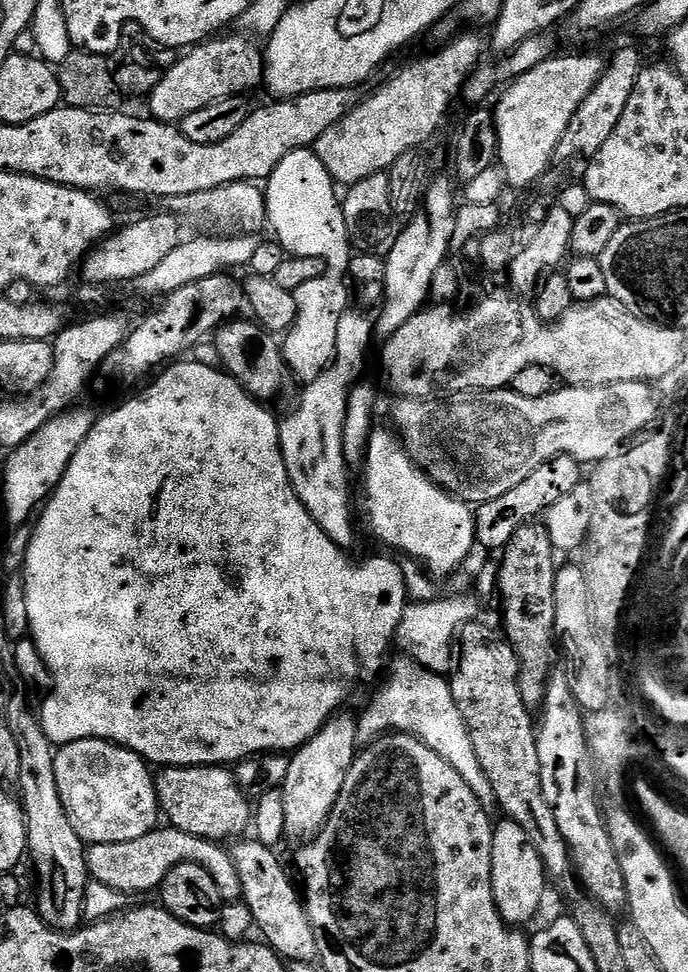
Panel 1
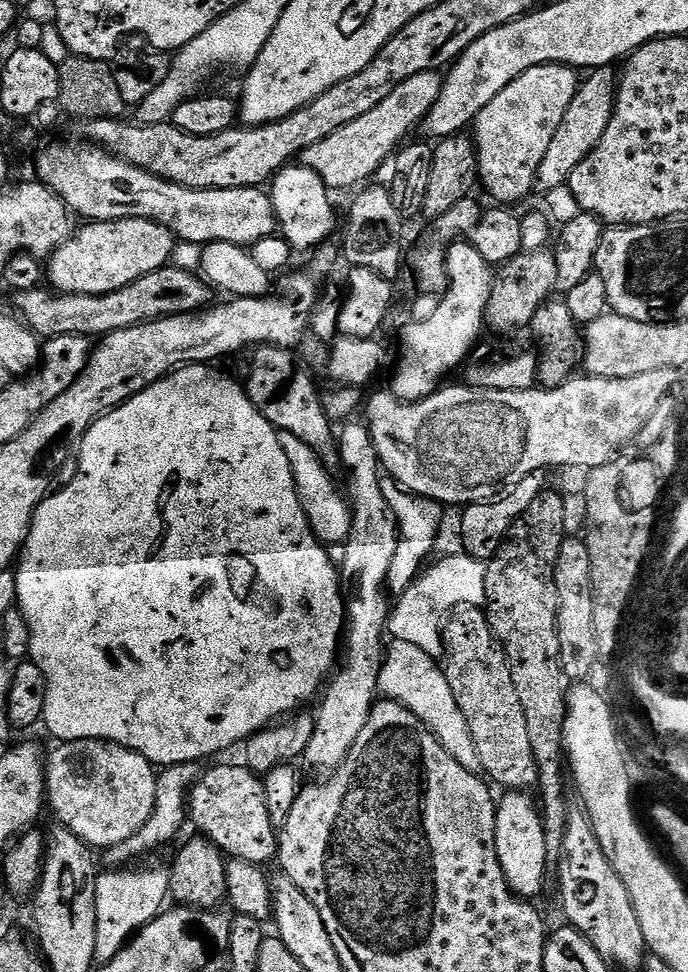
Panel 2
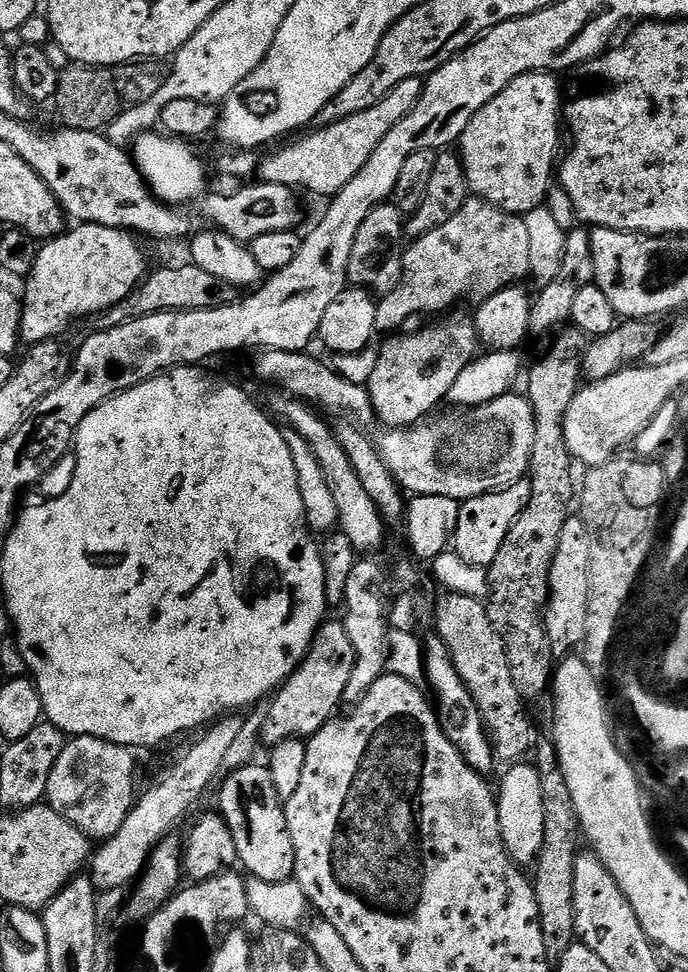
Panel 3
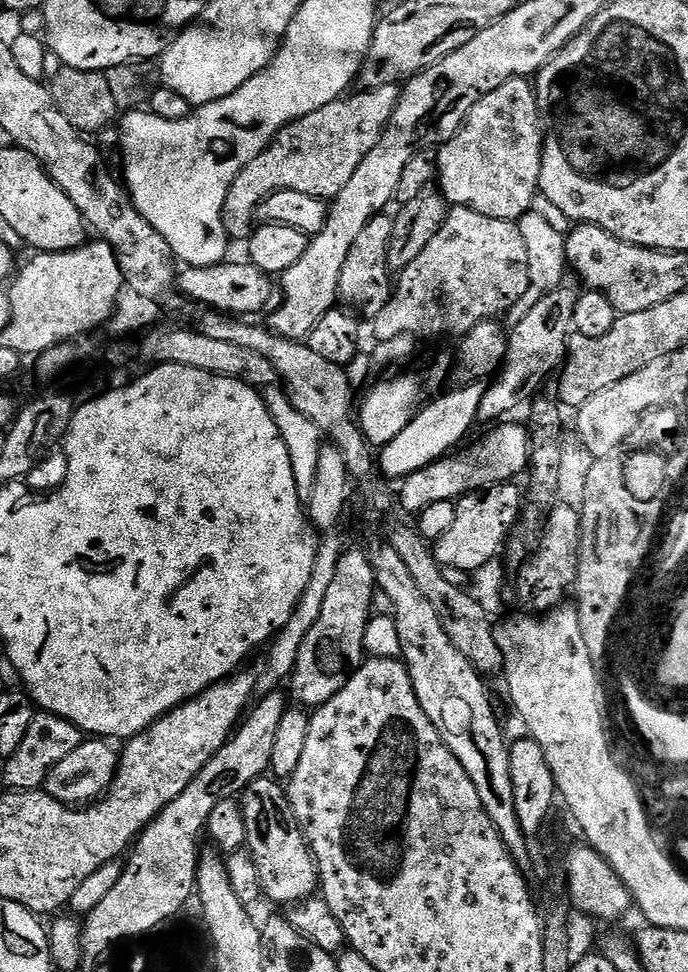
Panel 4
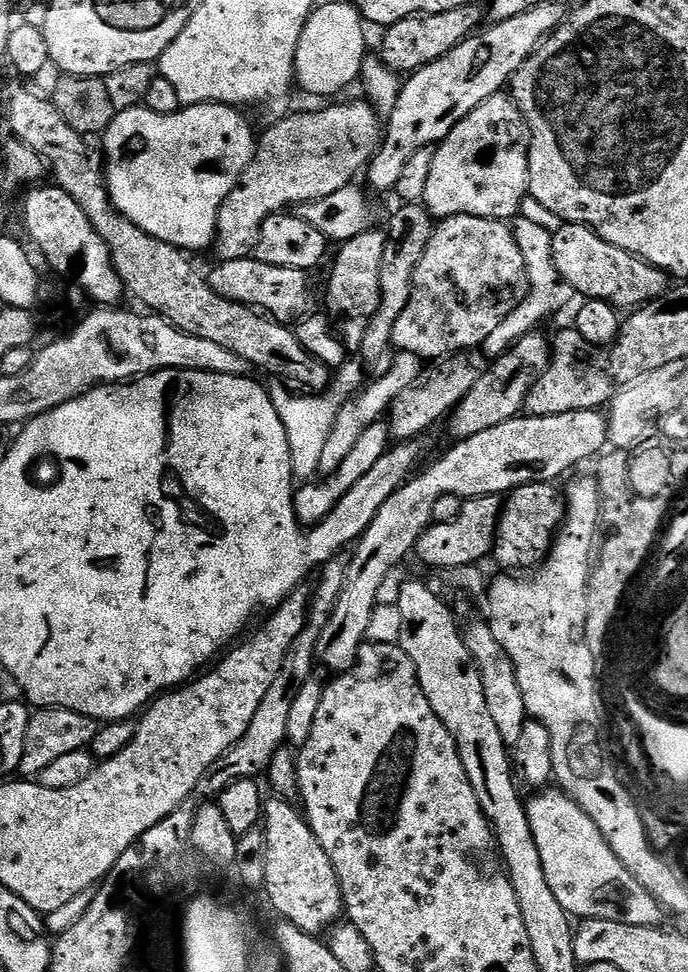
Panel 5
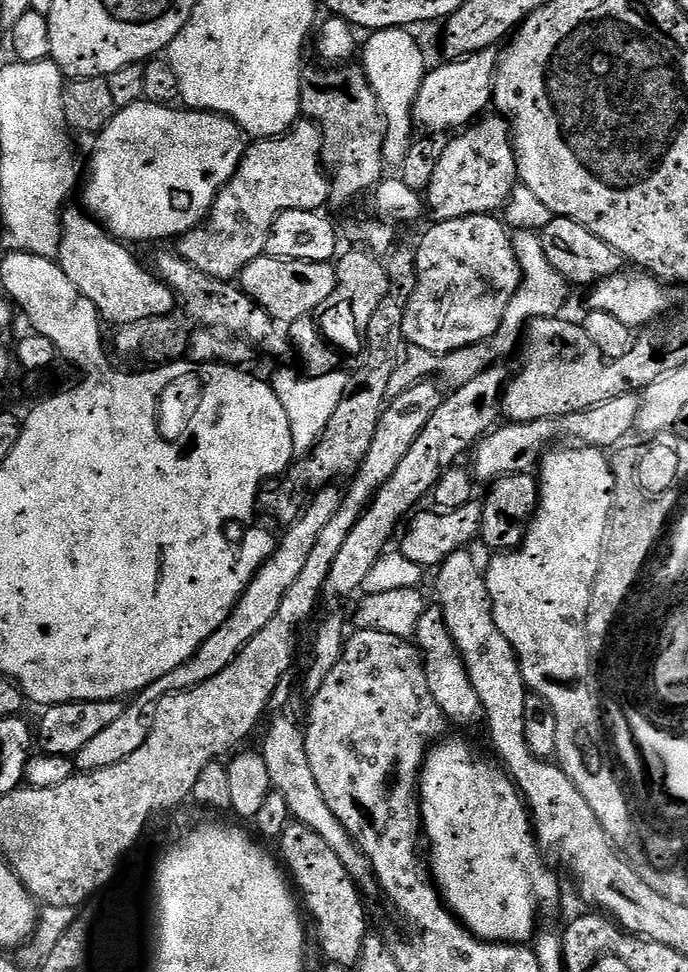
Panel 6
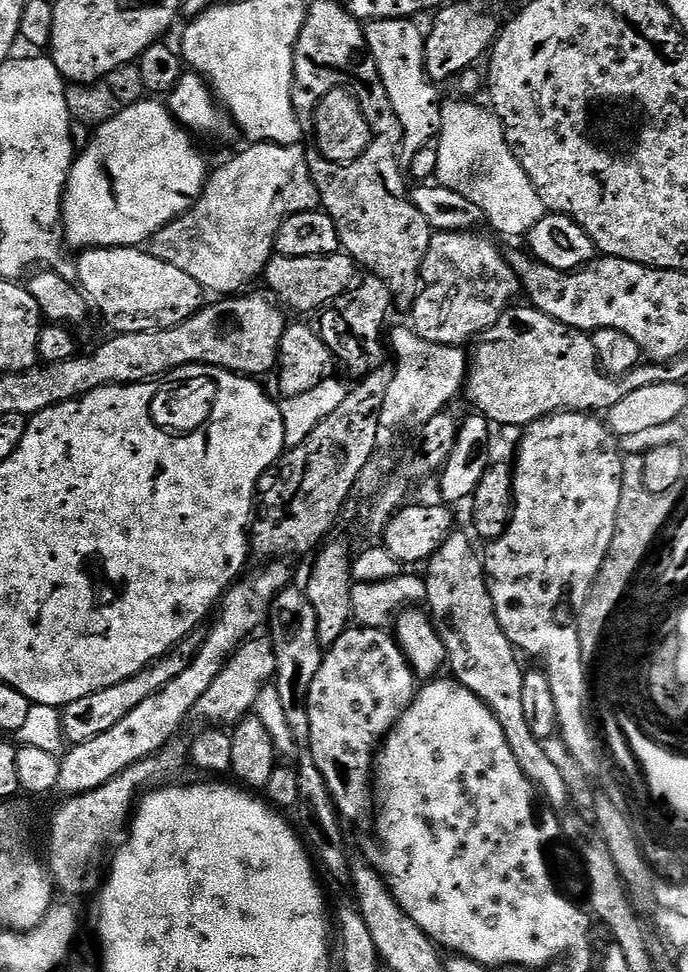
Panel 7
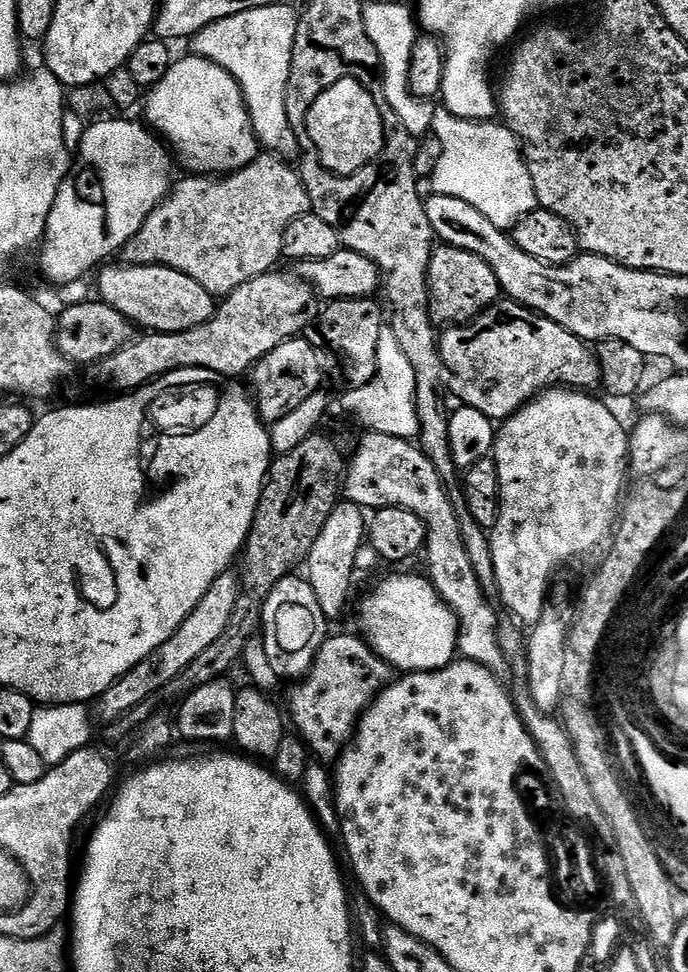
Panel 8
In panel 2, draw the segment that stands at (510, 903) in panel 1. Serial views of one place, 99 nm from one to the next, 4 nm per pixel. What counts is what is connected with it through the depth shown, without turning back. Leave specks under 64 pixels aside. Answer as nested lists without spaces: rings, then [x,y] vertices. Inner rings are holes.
[[[508,790],[503,793],[504,797],[499,797],[496,805],[496,825],[494,826],[494,838],[496,839],[496,849],[498,850],[498,862],[502,866],[502,874],[506,874],[506,882],[510,890],[521,898],[536,898],[544,888],[544,879],[548,876],[548,847],[544,837],[544,818],[541,809],[534,803],[531,795],[520,790]]]

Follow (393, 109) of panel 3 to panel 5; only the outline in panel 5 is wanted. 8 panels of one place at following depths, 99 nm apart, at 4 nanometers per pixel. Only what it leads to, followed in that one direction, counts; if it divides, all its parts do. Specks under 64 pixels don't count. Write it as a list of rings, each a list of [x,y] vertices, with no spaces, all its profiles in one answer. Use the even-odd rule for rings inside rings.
[[[367,99],[352,100],[349,104],[332,104],[329,108],[320,108],[317,112],[296,112],[285,115],[275,121],[273,128],[268,128],[258,140],[256,156],[250,166],[240,175],[234,190],[222,202],[220,217],[216,223],[214,252],[220,260],[246,260],[255,253],[258,234],[266,218],[285,211],[289,206],[314,202],[342,190],[347,184],[357,179],[356,175],[367,169],[376,155],[382,139],[382,116],[372,107]]]

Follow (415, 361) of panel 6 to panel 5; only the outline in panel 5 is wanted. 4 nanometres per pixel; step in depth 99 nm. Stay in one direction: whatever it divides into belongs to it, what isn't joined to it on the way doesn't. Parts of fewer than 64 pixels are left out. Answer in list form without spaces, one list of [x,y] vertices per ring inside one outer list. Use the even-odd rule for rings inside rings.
[[[521,215],[511,221],[510,227],[519,249],[522,250],[522,257],[525,258],[530,291],[525,300],[486,338],[482,345],[482,352],[485,352],[488,358],[506,354],[506,350],[513,348],[526,334],[537,331],[543,320],[548,320],[555,312],[562,311],[574,299],[570,282],[566,282],[566,278],[558,274],[558,266],[554,266],[552,233],[542,230],[542,226],[537,226],[536,223],[530,222],[530,218]]]

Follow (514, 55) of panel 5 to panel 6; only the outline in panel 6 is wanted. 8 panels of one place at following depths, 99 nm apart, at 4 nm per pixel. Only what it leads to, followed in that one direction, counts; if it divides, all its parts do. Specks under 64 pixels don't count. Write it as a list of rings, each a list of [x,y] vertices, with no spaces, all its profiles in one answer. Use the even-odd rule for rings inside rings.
[[[487,48],[466,56],[462,60],[444,62],[441,68],[427,73],[416,95],[414,120],[425,128],[425,133],[448,132],[463,129],[471,125],[481,115],[484,107],[492,104],[492,86],[496,82],[498,52],[496,48]],[[497,54],[497,56],[496,56]],[[480,112],[480,113],[479,113]],[[451,128],[456,128],[452,129]]]

